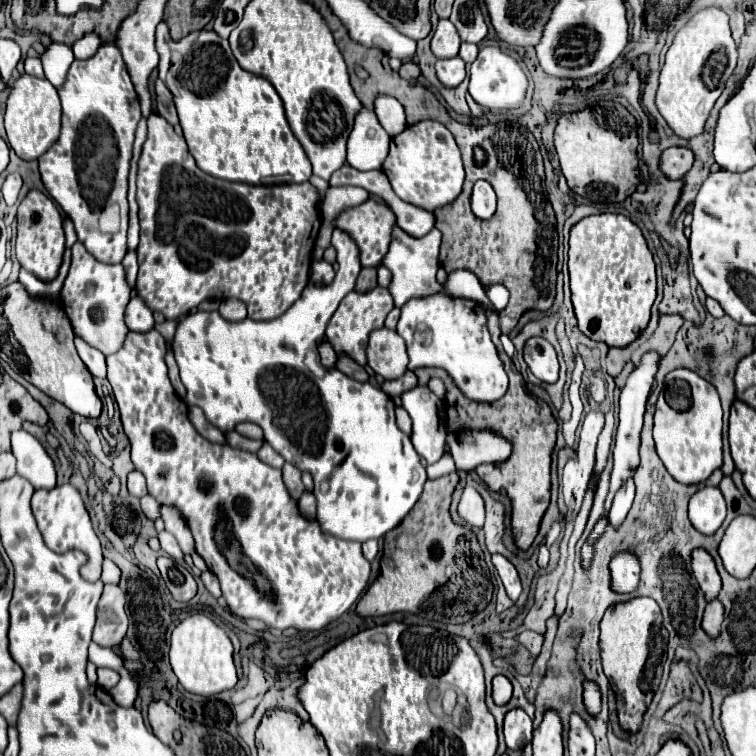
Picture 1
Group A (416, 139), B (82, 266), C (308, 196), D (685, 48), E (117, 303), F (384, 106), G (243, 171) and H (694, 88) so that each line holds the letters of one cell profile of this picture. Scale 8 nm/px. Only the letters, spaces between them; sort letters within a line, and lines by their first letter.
A
B E
C
D H
F
G

